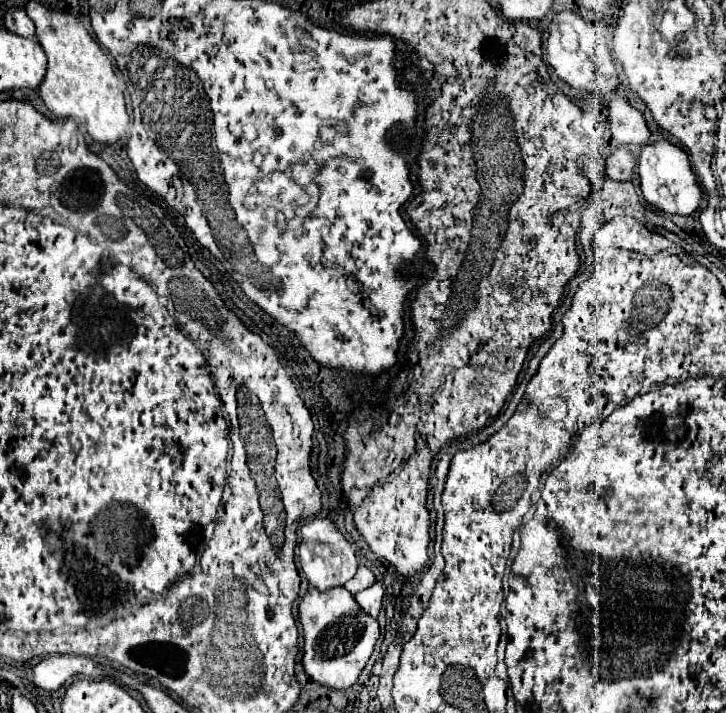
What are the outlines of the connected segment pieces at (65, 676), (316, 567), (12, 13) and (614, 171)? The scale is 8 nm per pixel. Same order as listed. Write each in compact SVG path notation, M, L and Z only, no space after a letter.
M46 656L34 668L34 684L44 690L58 690L72 676L84 674L82 656Z
M314 518L302 526L298 556L300 556L300 566L302 566L310 586L318 588L322 592L336 588L336 586L344 586L350 578L354 578L356 568L358 568L358 558L350 546L350 542L338 532L334 522L330 522L328 518L324 518L324 520Z
M20 8L16 10L8 10L4 16L4 24L10 32L24 36L24 38L36 38L36 30L34 30L34 22L30 22L28 14Z
M618 146L614 148L608 158L606 158L606 174L612 178L612 180L632 180L632 174L634 174L634 156L632 152L624 146Z

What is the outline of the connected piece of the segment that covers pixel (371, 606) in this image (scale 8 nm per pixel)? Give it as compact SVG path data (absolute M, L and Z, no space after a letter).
M378 582L372 584L370 588L358 592L354 598L366 614L370 614L372 618L378 618L378 612L380 612L380 606L382 606L382 586Z

